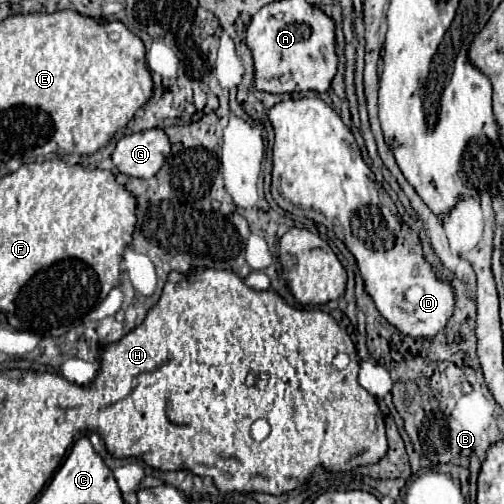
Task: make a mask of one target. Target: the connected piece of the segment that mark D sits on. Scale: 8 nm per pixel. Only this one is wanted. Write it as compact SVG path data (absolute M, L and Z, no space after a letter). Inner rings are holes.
M291 98L275 104L267 112L267 118L275 132L271 184L271 194L275 202L283 210L294 215L307 216L317 224L323 224L327 230L335 232L335 236L355 256L357 268L365 282L365 292L373 298L379 314L401 334L413 338L431 338L441 332L453 314L453 288L437 280L433 268L425 262L419 236L401 222L393 200L389 198L389 194L385 194L381 184L373 180L375 176L363 162L353 134L341 122L337 112L319 98ZM365 206L375 206L381 210L359 210Z

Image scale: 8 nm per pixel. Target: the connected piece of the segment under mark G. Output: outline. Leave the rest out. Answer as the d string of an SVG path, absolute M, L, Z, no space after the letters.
M145 130L139 134L123 136L111 160L117 172L131 176L131 178L151 178L163 166L167 154L171 152L171 144L163 130Z

